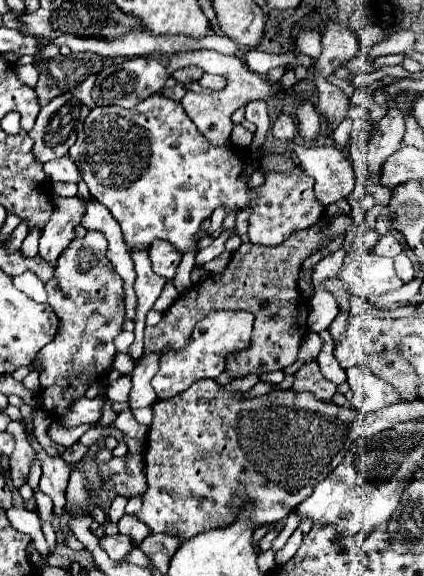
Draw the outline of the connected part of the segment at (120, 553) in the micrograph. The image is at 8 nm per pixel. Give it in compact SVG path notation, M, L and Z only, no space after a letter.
M118 534L118 536L102 536L100 538L100 546L108 552L108 556L112 560L126 560L130 556L130 552L136 548L132 544L132 540L124 534Z

